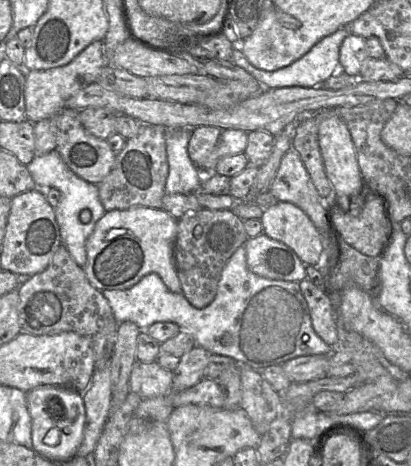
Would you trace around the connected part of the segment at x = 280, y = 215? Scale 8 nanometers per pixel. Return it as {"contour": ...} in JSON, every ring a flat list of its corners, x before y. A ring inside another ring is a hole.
{"contour":[[274,202,260,218,262,233,289,247,306,266,320,260,323,240,306,213,290,202]]}

